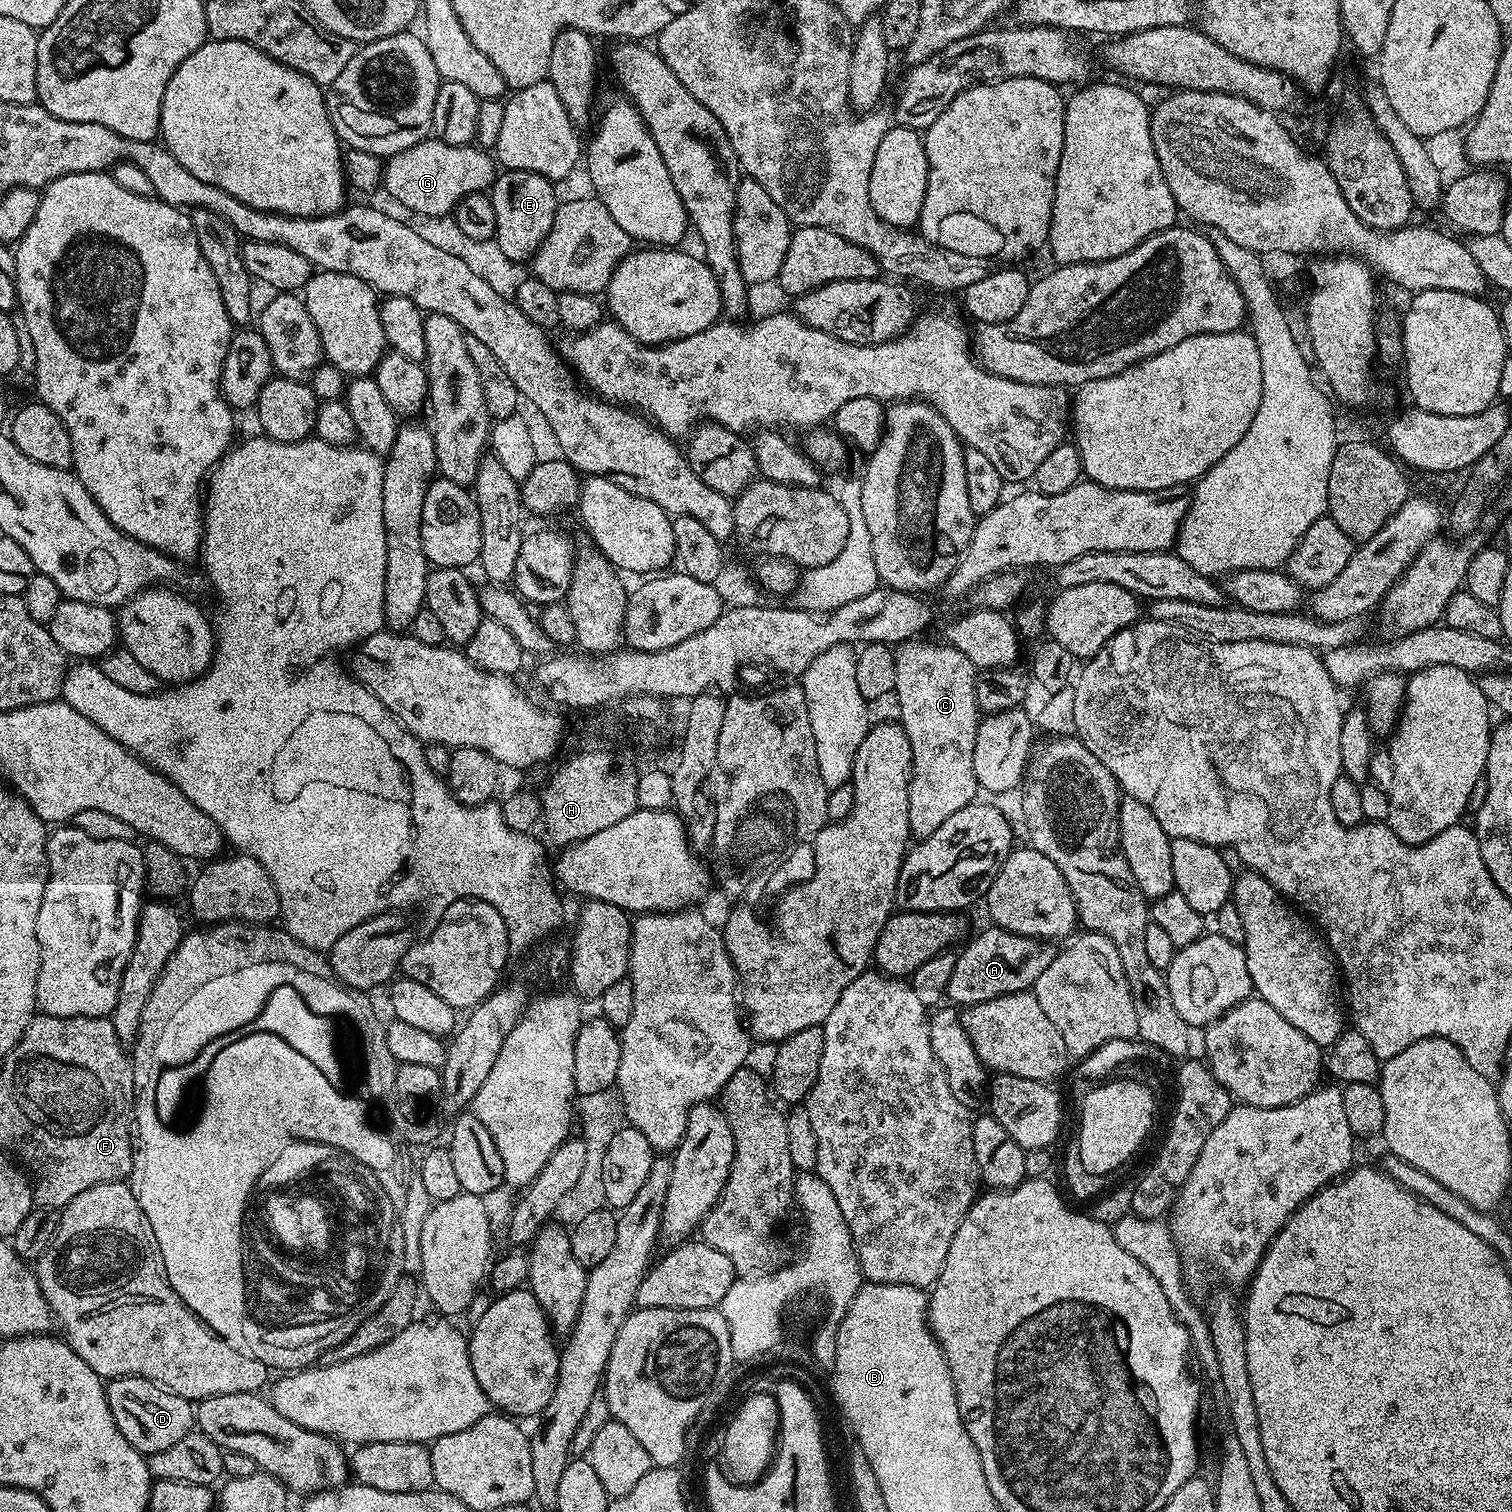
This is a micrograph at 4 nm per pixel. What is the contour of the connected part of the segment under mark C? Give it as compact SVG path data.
M923 639L909 640L895 649L896 690L894 700L900 703L898 723L910 738L912 751L912 777L908 783L910 810L908 811L908 830L913 837L923 838L934 834L950 814L962 810L962 806L977 799L978 785L974 778L974 738L982 713L976 704L976 677L978 669L962 654L962 650L949 644L923 644Z

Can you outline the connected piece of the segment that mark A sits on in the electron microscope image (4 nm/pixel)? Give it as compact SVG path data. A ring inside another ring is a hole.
M988 926L985 932L970 940L959 949L961 952L955 953L954 971L950 974L947 999L956 1006L971 1006L990 1002L990 998L998 998L1002 994L1029 991L1038 982L1038 974L1050 966L1057 953L1051 943L995 926Z

